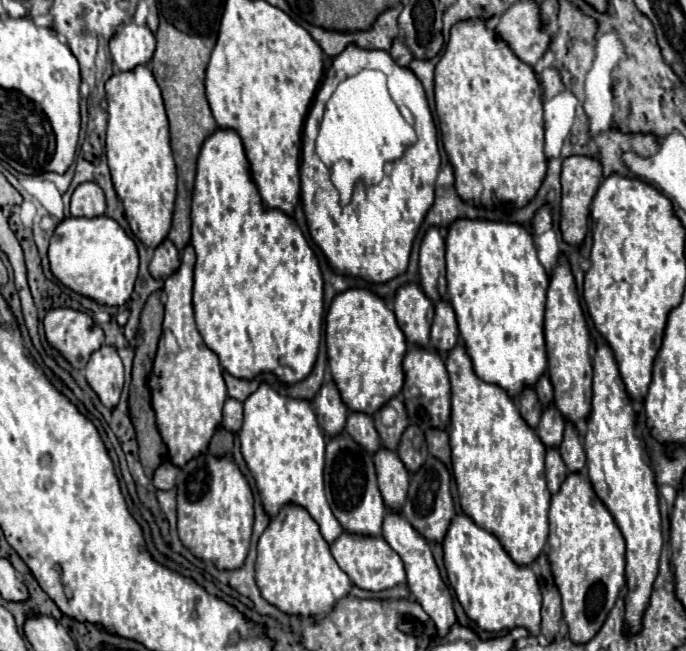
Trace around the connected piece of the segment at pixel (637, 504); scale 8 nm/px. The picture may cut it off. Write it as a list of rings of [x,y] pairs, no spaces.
[[[604,342],[598,346],[594,356],[594,396],[592,396],[592,412],[586,422],[586,434],[584,434],[584,450],[586,450],[586,468],[588,478],[594,486],[594,492],[604,502],[604,506],[612,512],[618,528],[622,530],[622,536],[626,538],[626,622],[630,624],[632,632],[640,630],[642,614],[648,606],[648,596],[652,592],[652,584],[658,576],[658,560],[662,552],[662,526],[660,526],[660,506],[658,506],[658,486],[656,486],[656,474],[654,468],[644,460],[644,452],[648,450],[642,440],[636,436],[636,414],[632,408],[632,400],[626,392],[626,386],[620,378],[620,370],[614,358],[612,348]]]

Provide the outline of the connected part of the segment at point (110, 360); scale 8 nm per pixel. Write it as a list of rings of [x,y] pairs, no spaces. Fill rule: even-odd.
[[[102,344],[88,360],[84,368],[88,384],[100,396],[104,406],[112,408],[120,400],[120,392],[124,386],[124,366],[114,346]]]

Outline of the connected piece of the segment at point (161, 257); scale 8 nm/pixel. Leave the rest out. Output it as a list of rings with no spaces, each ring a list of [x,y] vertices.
[[[166,238],[156,250],[154,250],[154,256],[152,256],[152,262],[150,262],[150,274],[154,278],[164,278],[164,276],[170,276],[172,272],[176,272],[180,266],[180,252],[178,248]]]

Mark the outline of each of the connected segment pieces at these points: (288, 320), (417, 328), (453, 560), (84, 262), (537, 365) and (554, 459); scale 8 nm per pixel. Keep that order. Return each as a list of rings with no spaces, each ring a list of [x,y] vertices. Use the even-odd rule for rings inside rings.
[[[218,128],[202,144],[192,194],[192,246],[196,250],[192,300],[196,324],[206,346],[218,354],[222,368],[236,378],[254,378],[262,372],[274,372],[288,384],[306,378],[318,356],[324,322],[320,264],[296,220],[282,210],[262,206],[236,130]]]
[[[418,282],[404,284],[396,290],[394,314],[410,344],[416,344],[416,346],[430,344],[434,302],[426,296],[426,292],[420,288]]]
[[[456,514],[444,536],[444,566],[452,588],[458,594],[468,618],[472,618],[482,630],[510,630],[524,626],[530,634],[540,632],[540,608],[542,594],[540,582],[532,566],[516,564],[504,550],[502,542],[480,528],[470,516]]]
[[[110,216],[64,218],[50,238],[48,248],[52,274],[68,288],[98,304],[120,306],[130,300],[138,274],[138,248],[122,226]]]
[[[460,218],[450,224],[446,234],[446,270],[448,300],[456,312],[460,340],[472,358],[472,366],[476,360],[474,372],[484,382],[498,384],[512,398],[516,398],[524,386],[534,386],[538,376],[546,370],[544,306],[548,274],[538,260],[532,230],[518,222]]]
[[[548,448],[546,450],[546,478],[548,478],[548,490],[552,494],[560,488],[566,472],[568,470],[566,470],[566,464],[564,464],[560,452],[556,448]]]

